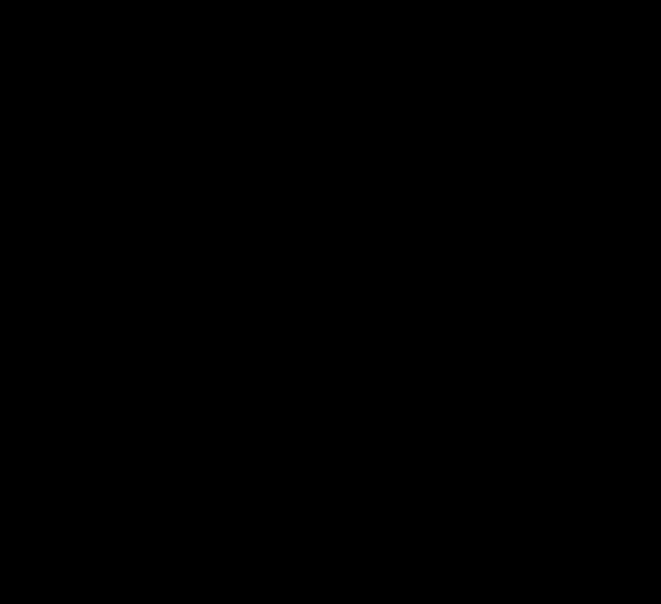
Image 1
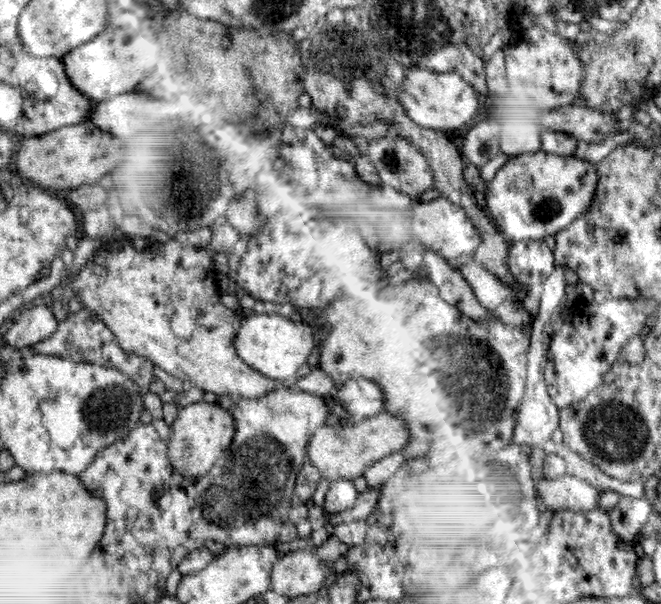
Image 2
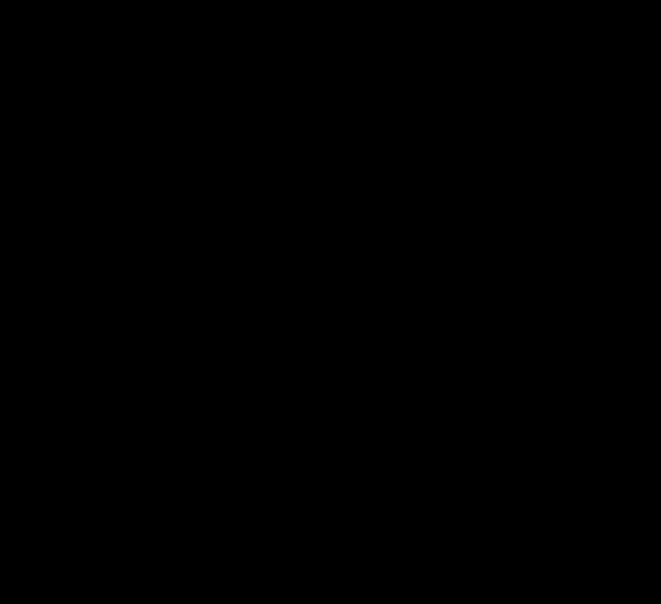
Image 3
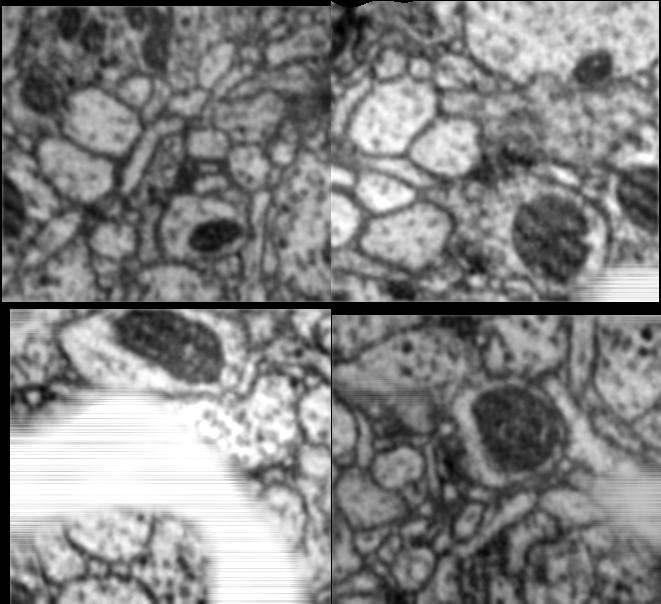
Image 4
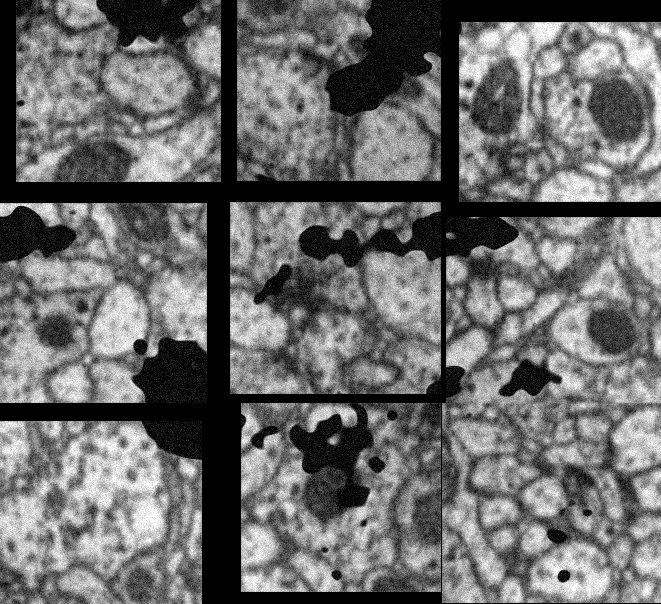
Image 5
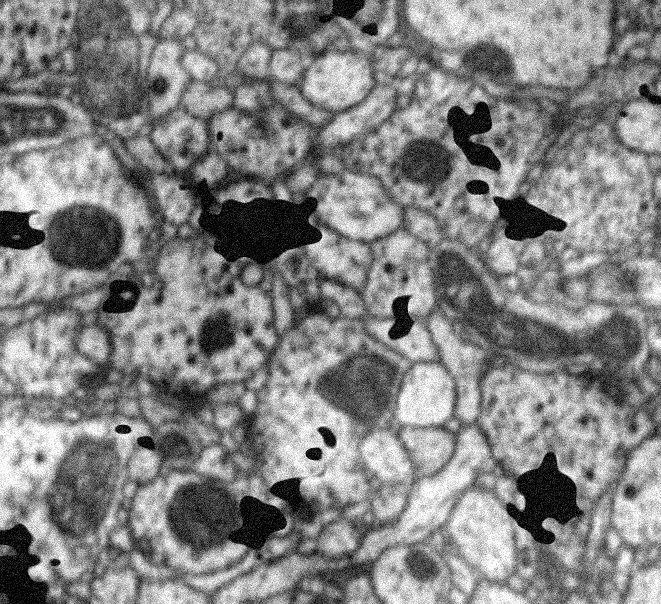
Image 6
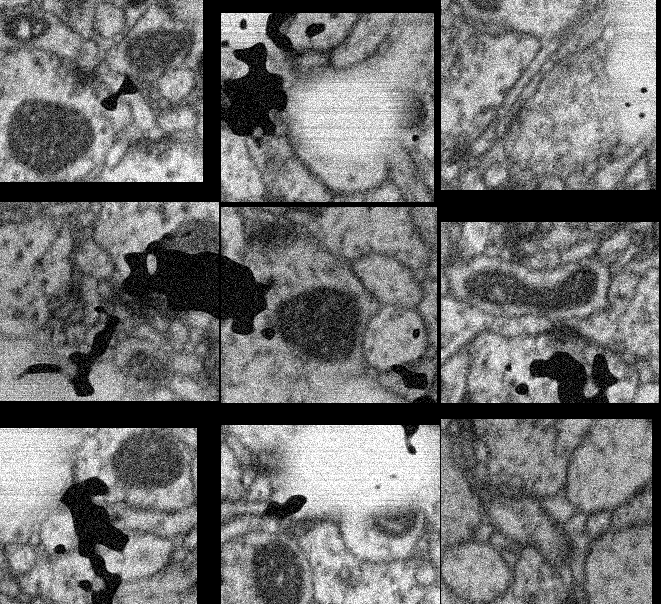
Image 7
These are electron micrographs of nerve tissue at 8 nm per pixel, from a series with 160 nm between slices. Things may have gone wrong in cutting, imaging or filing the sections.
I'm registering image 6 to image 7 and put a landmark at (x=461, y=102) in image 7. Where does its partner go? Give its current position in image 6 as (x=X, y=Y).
(x=493, y=180)

